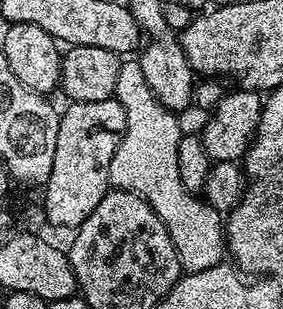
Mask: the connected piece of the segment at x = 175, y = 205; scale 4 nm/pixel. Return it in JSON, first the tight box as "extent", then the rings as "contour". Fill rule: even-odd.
{"extent":[112,63,225,273],"contour":[[[124,63],[119,70],[119,82],[116,88],[117,99],[127,111],[127,129],[118,141],[118,148],[112,160],[112,183],[119,190],[136,192],[155,207],[162,216],[167,228],[175,239],[179,251],[179,261],[188,273],[204,272],[218,268],[224,263],[225,232],[203,216],[197,205],[191,204],[192,193],[184,188],[179,177],[179,141],[181,131],[176,113],[155,99],[154,92],[147,84],[142,63]]]}

